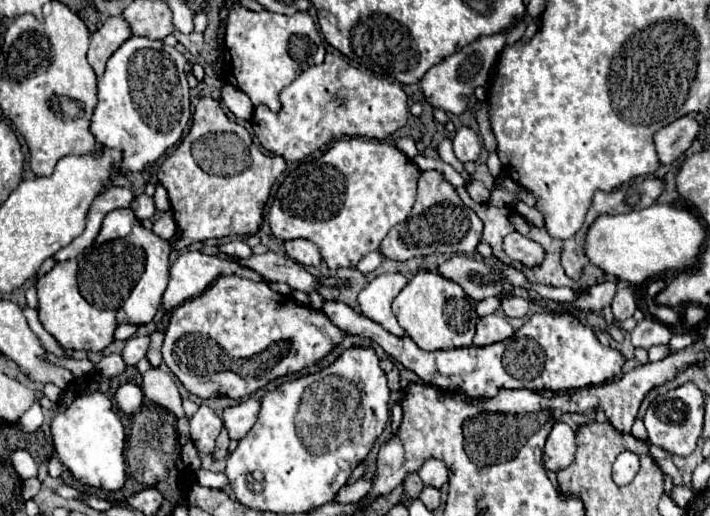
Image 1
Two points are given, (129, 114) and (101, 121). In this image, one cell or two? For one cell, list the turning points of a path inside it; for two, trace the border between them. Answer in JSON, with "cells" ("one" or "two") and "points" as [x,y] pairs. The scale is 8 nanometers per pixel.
{"cells":"one","points":[[117,120]]}

